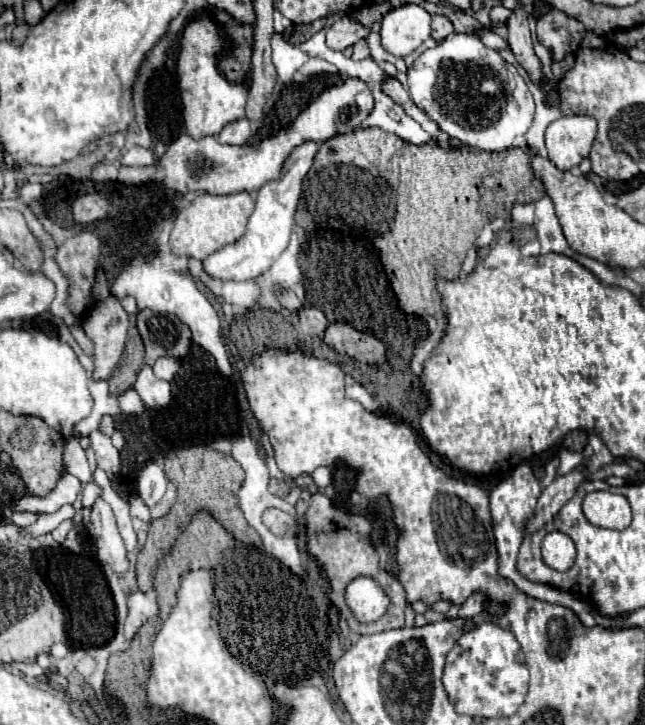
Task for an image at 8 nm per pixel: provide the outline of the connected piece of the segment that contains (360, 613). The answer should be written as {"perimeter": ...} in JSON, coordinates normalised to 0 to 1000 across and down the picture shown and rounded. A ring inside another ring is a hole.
{"perimeter":[[[552,797],[536,814],[536,830],[558,858],[577,858],[595,847],[605,826],[577,797]]]}

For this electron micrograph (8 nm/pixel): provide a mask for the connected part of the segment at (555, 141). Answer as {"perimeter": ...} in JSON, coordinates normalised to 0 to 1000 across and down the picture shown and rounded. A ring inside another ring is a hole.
{"perimeter":[[[909,157],[865,163],[847,179],[850,218],[868,234],[890,234],[905,218],[912,218],[924,177],[924,166]]]}

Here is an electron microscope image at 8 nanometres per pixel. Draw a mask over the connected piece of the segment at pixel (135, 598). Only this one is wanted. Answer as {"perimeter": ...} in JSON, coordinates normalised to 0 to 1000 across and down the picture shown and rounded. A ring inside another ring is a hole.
{"perimeter":[[[205,814],[198,819],[198,850],[195,850],[195,863],[192,874],[195,883],[205,883],[214,866],[229,855],[245,847],[245,833],[242,833],[242,819],[239,817],[217,817]]]}

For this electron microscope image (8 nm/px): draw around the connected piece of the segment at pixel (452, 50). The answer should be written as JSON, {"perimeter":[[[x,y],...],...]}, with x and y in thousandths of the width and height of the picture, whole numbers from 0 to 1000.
{"perimeter":[[[704,44],[673,66],[654,72],[651,80],[633,94],[633,124],[642,143],[657,157],[664,157],[667,166],[673,166],[698,190],[744,207],[781,210],[794,204],[809,193],[809,188],[819,182],[828,166],[828,135],[803,97],[794,88],[788,88],[769,69],[753,66],[744,52],[726,47]]]}

